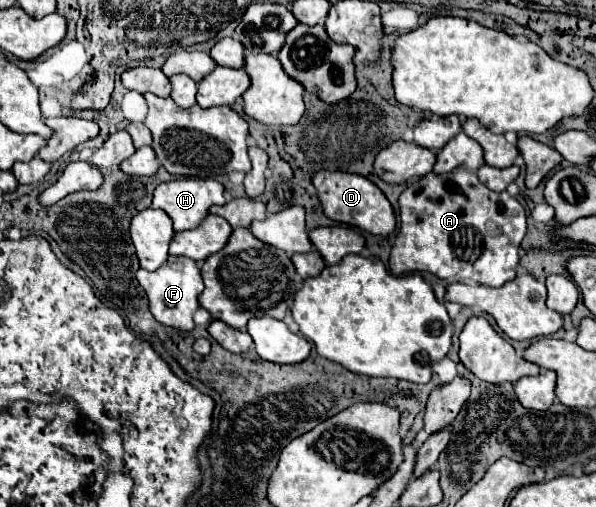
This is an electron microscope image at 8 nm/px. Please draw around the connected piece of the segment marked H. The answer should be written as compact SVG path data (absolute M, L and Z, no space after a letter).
M181 178L181 180L171 180L171 182L161 182L155 188L153 194L153 208L161 208L169 214L169 218L173 220L173 228L175 232L181 230L191 230L195 226L199 226L205 216L209 214L209 208L215 204L225 204L225 186L217 180L211 178Z

